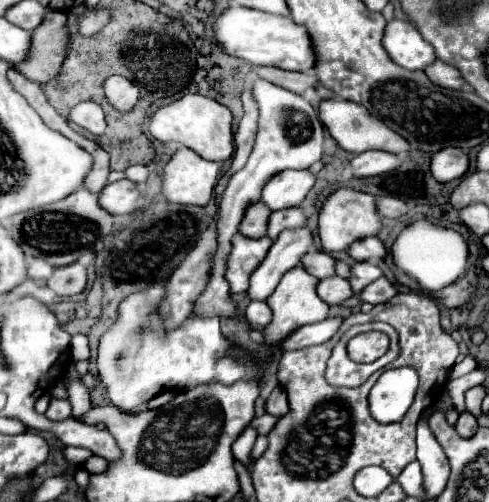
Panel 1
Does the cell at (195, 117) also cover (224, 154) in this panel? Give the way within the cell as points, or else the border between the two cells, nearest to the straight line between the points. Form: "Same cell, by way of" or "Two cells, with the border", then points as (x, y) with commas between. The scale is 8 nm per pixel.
Same cell, by way of (205, 138)

